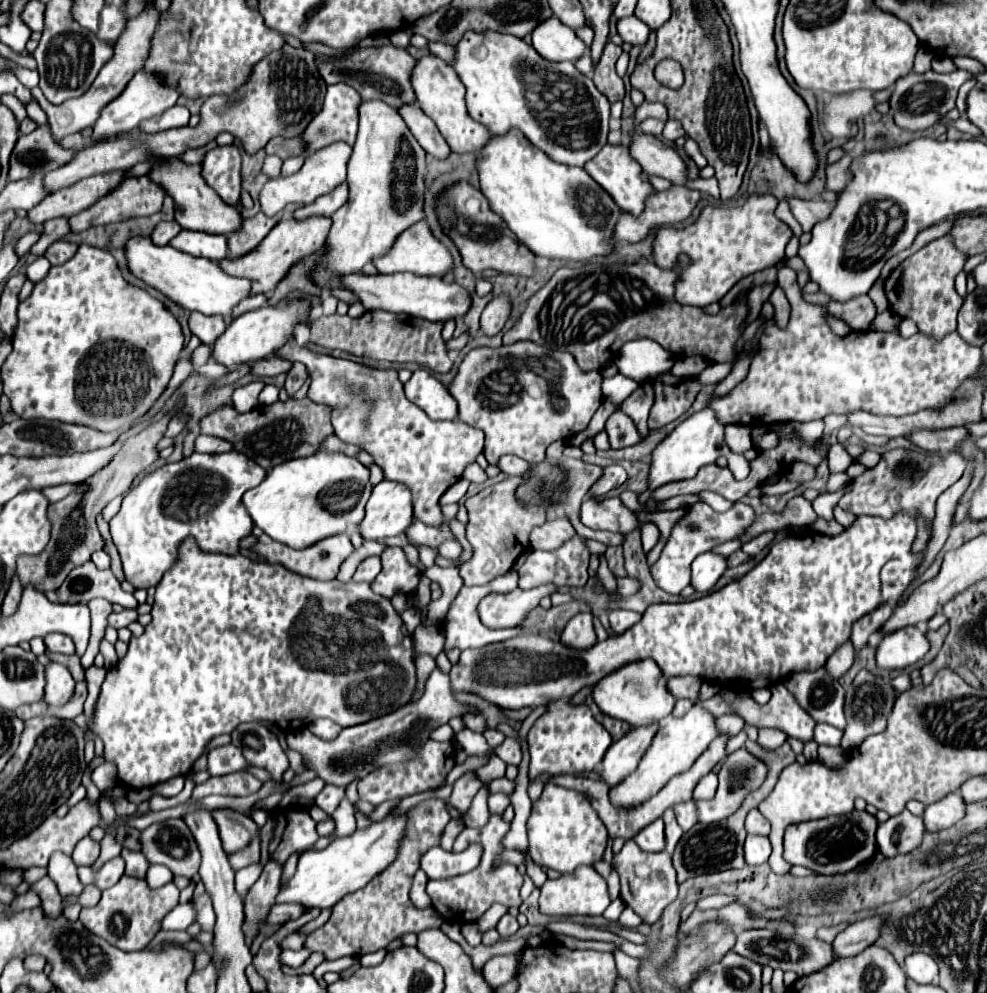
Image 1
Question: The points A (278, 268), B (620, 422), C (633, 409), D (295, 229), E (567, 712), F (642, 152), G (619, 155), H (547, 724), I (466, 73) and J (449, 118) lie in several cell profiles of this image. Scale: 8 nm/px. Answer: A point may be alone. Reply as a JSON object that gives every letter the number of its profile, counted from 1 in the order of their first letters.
{"A":1,"B":2,"C":3,"D":1,"E":4,"F":5,"G":6,"H":4,"I":7,"J":8}

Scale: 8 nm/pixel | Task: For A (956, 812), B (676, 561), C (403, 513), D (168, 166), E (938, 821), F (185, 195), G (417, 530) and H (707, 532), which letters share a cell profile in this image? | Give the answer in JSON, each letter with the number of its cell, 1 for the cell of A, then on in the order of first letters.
{"A":1,"B":2,"C":3,"D":4,"E":1,"F":4,"G":5,"H":2}

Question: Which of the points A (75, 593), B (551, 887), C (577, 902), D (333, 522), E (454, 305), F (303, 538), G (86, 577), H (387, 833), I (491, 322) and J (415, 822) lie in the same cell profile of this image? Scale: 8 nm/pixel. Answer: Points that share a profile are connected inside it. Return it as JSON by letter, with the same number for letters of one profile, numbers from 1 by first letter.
{"A":1,"B":2,"C":2,"D":3,"E":4,"F":3,"G":1,"H":5,"I":6,"J":7}

